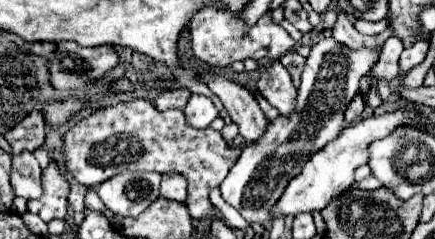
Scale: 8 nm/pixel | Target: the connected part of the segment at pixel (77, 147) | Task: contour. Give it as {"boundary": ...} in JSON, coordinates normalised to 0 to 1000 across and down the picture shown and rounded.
{"boundary":[[[303,414],[294,431],[271,431],[257,448],[230,448],[207,490],[179,506],[161,548],[147,556],[152,707],[175,741],[179,766],[198,782],[225,782],[234,757],[280,715],[409,715],[432,749],[428,866],[446,916],[474,916],[474,908],[497,916],[506,900],[506,883],[487,866],[478,833],[478,799],[487,782],[501,782],[515,757],[515,741],[524,732],[524,707],[538,690],[547,657],[552,657],[552,623],[524,615],[501,548],[483,531],[446,540],[441,523],[432,523],[423,464],[409,464],[409,456],[363,464],[340,414]]]}

